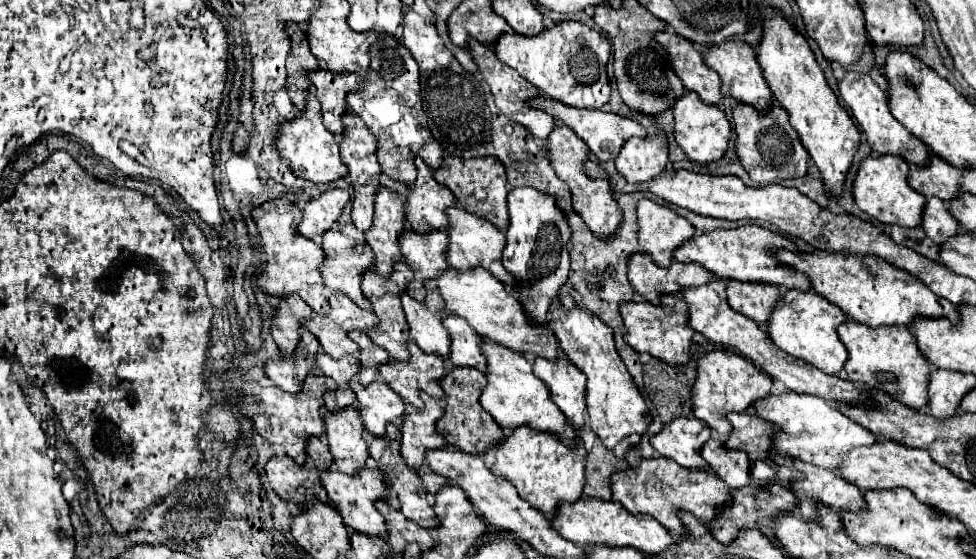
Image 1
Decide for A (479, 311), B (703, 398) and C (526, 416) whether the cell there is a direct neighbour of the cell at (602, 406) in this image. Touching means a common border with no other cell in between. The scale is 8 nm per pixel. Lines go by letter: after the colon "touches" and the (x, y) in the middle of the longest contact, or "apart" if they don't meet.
A: touches (556, 338)
B: apart
C: apart

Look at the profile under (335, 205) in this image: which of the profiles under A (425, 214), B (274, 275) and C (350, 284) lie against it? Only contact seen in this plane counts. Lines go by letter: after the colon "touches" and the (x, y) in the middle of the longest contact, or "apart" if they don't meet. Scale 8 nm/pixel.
A: apart
B: touches (299, 231)
C: touches (325, 231)

